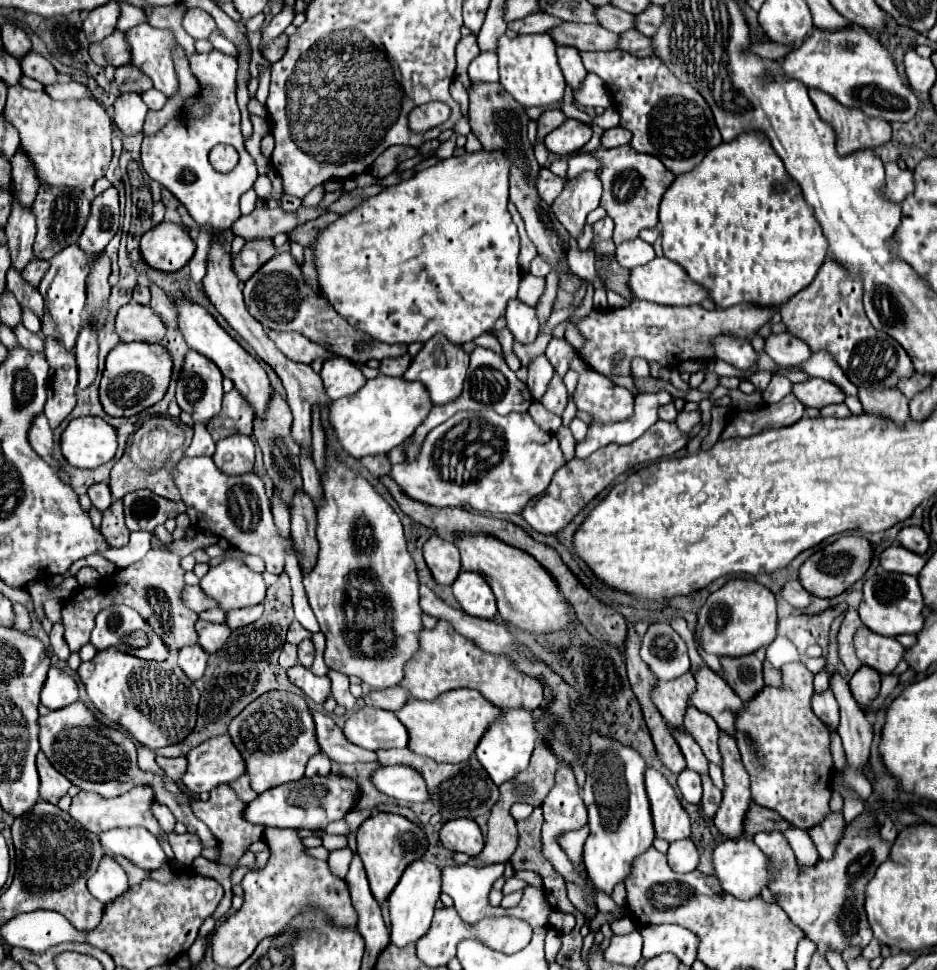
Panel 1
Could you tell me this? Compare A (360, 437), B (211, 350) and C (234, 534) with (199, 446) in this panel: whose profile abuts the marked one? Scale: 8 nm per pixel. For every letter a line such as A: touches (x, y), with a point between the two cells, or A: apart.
A: apart
B: apart
C: touches (199, 455)

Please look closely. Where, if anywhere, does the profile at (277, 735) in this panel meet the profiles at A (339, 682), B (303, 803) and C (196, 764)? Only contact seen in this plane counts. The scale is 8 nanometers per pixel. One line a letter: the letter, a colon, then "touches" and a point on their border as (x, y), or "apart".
A: apart
B: touches (280, 785)
C: touches (238, 750)

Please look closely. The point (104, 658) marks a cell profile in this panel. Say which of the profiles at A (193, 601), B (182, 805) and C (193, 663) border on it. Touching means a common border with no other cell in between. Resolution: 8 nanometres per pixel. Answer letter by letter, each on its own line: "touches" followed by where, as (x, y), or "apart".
A: apart
B: touches (119, 727)
C: touches (183, 671)

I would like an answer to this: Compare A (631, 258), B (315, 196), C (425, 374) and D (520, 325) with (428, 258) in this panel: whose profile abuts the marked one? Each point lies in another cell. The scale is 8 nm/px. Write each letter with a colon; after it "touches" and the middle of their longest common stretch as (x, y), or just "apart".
A: apart
B: apart
C: touches (444, 338)
D: touches (507, 304)

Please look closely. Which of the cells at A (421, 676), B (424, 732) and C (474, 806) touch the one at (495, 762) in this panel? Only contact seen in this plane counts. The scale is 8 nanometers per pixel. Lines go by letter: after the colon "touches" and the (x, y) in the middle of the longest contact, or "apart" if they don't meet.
A: touches (519, 706)
B: touches (485, 730)
C: touches (485, 770)

